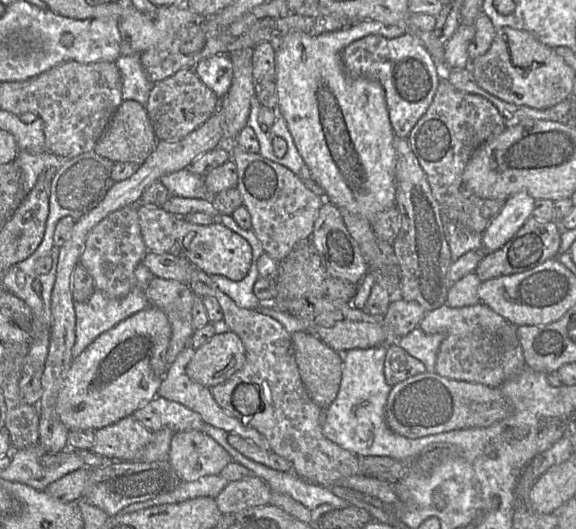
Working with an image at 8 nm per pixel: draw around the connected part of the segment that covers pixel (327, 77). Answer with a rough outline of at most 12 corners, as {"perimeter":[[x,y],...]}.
{"perimeter":[[375,20],[275,42],[276,109],[325,201],[396,205],[384,88],[342,51]]}

